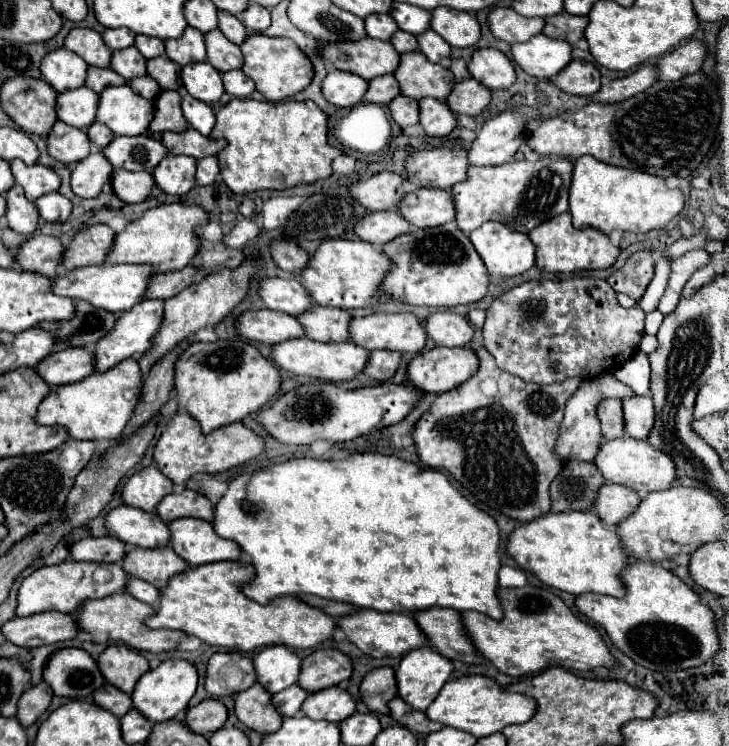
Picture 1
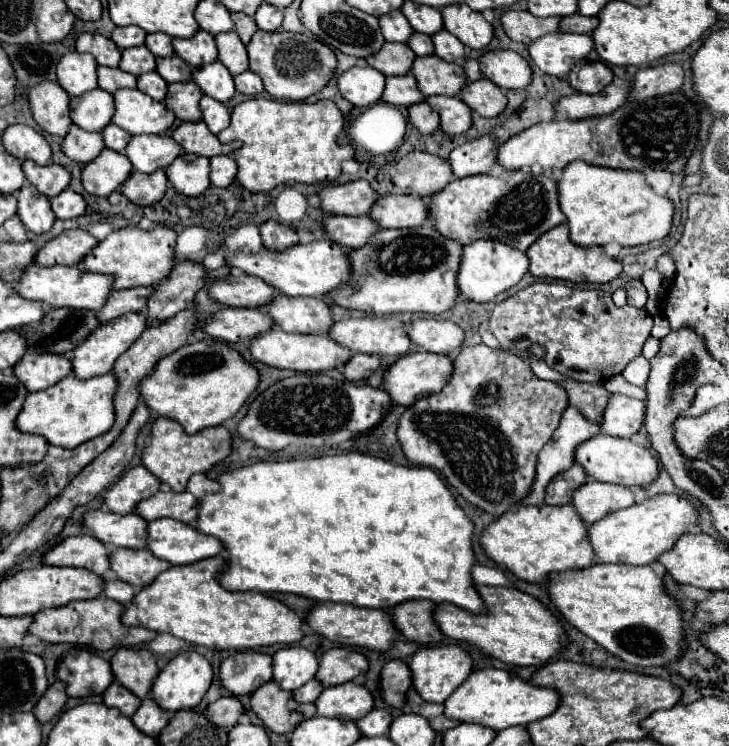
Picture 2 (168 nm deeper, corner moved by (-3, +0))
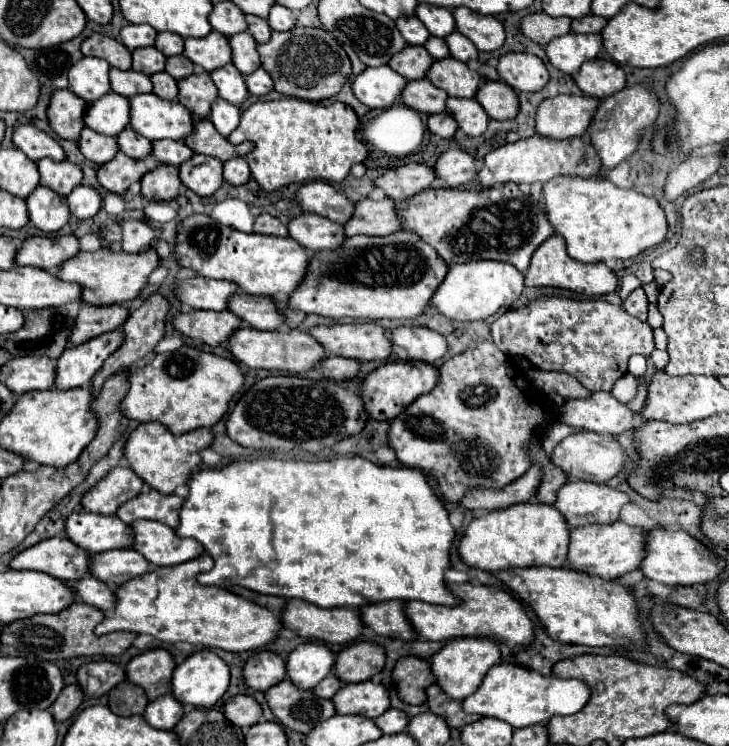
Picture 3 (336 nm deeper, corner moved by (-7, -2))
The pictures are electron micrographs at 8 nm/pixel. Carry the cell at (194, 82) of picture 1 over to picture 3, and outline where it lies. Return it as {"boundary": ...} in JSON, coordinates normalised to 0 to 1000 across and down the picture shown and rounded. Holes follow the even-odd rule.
{"boundary":[[[318,84],[291,95],[288,103],[291,103],[291,109],[294,109],[296,119],[299,119],[299,127],[305,127],[318,141],[329,141],[337,133],[340,119],[337,119],[335,103],[329,101],[329,95]]]}

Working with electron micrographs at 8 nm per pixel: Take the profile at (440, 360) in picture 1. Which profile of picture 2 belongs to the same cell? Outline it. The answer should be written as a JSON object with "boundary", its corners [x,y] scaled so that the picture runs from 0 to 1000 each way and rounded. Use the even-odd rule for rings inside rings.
{"boundary":[[[571,471],[551,476],[543,487],[538,487],[524,505],[524,521],[535,529],[538,543],[562,546],[562,540],[571,540],[573,535],[584,529],[595,529],[595,524],[604,524],[617,508],[617,479],[612,476],[595,476],[584,471]]]}

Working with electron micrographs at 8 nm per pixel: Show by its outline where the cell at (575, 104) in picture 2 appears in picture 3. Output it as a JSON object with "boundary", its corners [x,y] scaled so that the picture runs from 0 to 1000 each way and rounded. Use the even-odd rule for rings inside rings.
{"boundary":[[[765,127],[746,133],[735,151],[735,176],[760,186],[793,184],[807,176],[820,135],[823,133],[801,127]]]}

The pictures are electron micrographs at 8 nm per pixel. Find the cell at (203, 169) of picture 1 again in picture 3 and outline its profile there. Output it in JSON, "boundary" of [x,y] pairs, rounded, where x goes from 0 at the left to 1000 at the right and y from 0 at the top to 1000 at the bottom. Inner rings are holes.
{"boundary":[[[324,210],[307,218],[307,243],[316,248],[335,248],[343,240],[343,224],[335,210]]]}

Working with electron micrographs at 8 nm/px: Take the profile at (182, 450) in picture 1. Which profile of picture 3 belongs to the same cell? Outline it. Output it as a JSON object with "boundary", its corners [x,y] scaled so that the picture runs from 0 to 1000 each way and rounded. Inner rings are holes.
{"boundary":[[[195,567],[176,588],[170,610],[178,618],[178,626],[189,639],[195,639],[206,653],[219,661],[239,661],[244,650],[255,650],[261,637],[274,626],[277,613],[274,605],[291,599],[294,580],[288,575],[269,575],[252,583],[239,583],[233,575],[222,572],[219,567]]]}

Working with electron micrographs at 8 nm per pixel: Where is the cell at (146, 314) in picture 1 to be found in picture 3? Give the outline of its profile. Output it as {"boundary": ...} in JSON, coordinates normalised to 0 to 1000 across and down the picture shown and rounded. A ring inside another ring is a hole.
{"boundary":[[[167,444],[140,446],[107,465],[93,465],[77,489],[77,519],[102,521],[123,516],[126,505],[140,495],[143,484],[167,462]]]}

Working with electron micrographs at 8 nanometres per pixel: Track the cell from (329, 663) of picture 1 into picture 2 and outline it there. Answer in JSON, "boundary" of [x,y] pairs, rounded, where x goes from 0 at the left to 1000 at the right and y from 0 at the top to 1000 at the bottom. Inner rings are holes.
{"boundary":[[[458,867],[444,875],[433,910],[442,913],[442,918],[453,921],[477,913],[455,908],[491,908],[502,899],[505,899],[505,883],[494,873],[477,867]]]}

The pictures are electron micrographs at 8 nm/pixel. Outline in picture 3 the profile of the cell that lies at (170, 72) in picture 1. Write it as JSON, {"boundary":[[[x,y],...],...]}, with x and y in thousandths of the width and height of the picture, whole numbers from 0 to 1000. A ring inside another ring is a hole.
{"boundary":[[[241,74],[241,76],[230,76],[228,82],[228,98],[236,101],[241,109],[255,106],[266,98],[266,87],[252,76],[252,74]]]}

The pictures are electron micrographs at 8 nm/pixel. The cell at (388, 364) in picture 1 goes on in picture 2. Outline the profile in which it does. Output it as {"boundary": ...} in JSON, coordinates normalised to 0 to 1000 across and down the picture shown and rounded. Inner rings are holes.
{"boundary":[[[483,476],[475,484],[469,503],[475,511],[499,511],[519,492],[521,492],[521,479],[516,476]]]}

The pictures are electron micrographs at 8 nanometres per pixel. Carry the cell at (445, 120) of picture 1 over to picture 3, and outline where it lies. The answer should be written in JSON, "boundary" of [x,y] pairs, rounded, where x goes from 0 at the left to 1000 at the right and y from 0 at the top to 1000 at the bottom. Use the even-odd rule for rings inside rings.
{"boundary":[[[615,133],[612,149],[628,162],[628,173],[634,173],[639,181],[661,181],[669,168],[669,154],[658,143],[653,133]]]}

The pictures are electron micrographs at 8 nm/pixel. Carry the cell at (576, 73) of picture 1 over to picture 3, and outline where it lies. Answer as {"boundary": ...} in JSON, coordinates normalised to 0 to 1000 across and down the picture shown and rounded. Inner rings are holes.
{"boundary":[[[831,79],[804,82],[790,98],[787,109],[801,127],[820,130],[820,133],[837,130],[840,125],[859,117],[856,95],[845,84]]]}

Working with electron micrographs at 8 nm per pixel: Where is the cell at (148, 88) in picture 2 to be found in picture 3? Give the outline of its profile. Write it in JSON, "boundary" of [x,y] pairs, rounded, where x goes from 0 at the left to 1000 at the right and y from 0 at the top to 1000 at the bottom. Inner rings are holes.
{"boundary":[[[211,98],[206,103],[206,109],[211,114],[211,119],[209,119],[211,127],[217,127],[217,130],[222,130],[228,135],[239,135],[241,133],[244,117],[241,117],[241,109],[230,98]]]}

